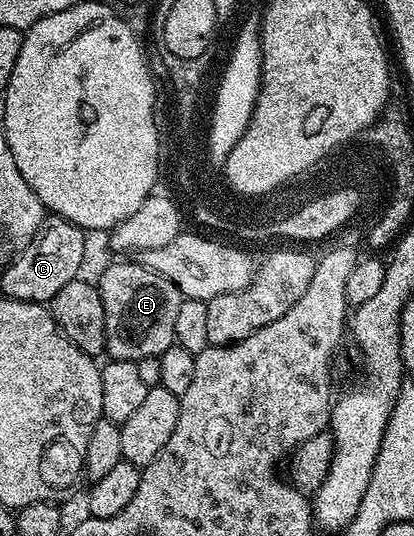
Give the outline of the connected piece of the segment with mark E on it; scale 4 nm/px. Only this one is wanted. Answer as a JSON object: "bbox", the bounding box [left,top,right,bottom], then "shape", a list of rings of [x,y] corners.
{"bbox":[99,260,183,363],"shape":[[[137,260],[113,262],[102,272],[99,289],[105,317],[105,354],[110,359],[118,358],[137,363],[144,358],[160,358],[168,346],[174,345],[175,316],[179,312],[183,295],[175,288],[175,284],[171,284],[171,280],[159,276],[151,268],[142,266]]]}

